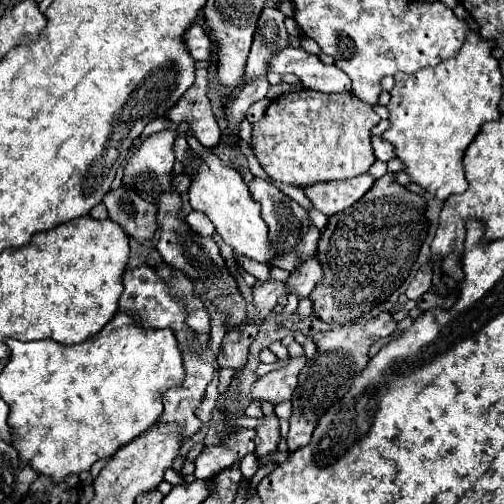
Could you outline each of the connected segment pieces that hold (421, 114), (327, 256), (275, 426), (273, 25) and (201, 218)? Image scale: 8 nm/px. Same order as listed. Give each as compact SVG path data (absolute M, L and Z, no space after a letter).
M469 31L463 47L453 57L441 61L437 67L425 67L411 75L407 73L395 75L391 101L387 105L391 113L389 115L391 127L383 133L383 139L391 141L397 157L405 163L411 181L415 181L429 193L435 193L439 199L447 199L451 193L463 193L468 188L463 166L465 151L469 143L475 139L475 135L481 131L483 123L501 119L499 103L503 97L501 91L503 75L499 69L499 61L491 55L491 51L493 51L493 41L483 39L475 31Z
M385 173L367 191L367 197L363 197L363 201L355 203L351 209L333 215L329 219L329 227L321 235L317 249L325 275L323 281L319 281L319 285L309 295L313 301L313 313L327 323L347 323L363 313L369 313L373 307L381 305L405 281L413 263L417 261L419 247L427 237L429 229L425 211L427 201L421 195L411 193L409 189L399 185L395 181L395 173Z
M263 415L261 423L255 427L257 437L257 457L261 459L263 455L275 453L277 451L277 443L279 443L279 417L273 415Z
M265 7L253 37L253 45L249 51L249 59L245 65L243 83L249 85L257 77L265 77L269 73L269 61L289 47L289 33L283 25L285 15L279 9Z
M191 211L187 215L187 223L193 227L193 231L197 231L199 235L213 235L215 233L215 225L211 225L209 217L205 217L203 213Z

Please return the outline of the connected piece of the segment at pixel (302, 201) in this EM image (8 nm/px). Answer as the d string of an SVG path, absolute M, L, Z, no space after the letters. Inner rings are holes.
M275 183L275 185L279 185L281 189L283 189L283 193L287 193L287 195L291 195L299 205L303 205L307 211L311 211L311 201L309 201L309 197L303 193L303 189L299 189L299 187L291 187L291 185L283 185L283 183Z

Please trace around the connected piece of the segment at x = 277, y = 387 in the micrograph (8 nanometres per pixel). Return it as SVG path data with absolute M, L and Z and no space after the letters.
M305 355L289 357L289 363L285 367L263 375L255 383L255 387L251 389L251 399L271 401L273 405L277 405L281 401L287 401L291 397L291 393L295 391L297 375L299 375L299 371L303 369L305 363L307 363Z

